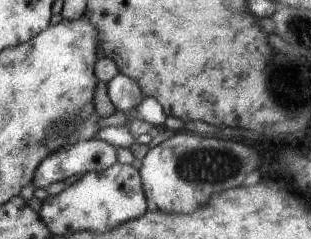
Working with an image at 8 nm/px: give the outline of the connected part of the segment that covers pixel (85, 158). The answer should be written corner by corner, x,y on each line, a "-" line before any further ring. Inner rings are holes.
89,139
50,154
34,172
33,185
45,188
72,174
101,172
117,163
117,148
106,141

